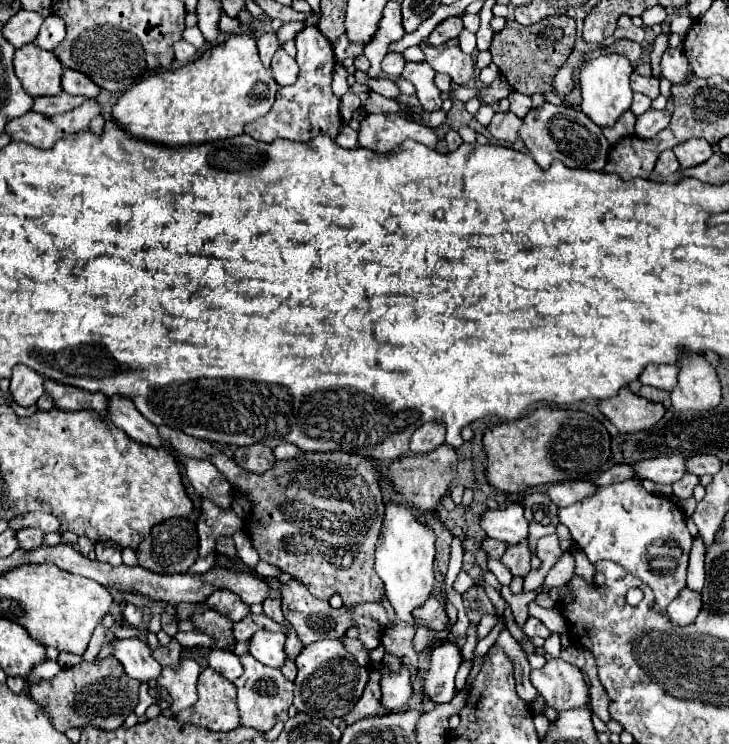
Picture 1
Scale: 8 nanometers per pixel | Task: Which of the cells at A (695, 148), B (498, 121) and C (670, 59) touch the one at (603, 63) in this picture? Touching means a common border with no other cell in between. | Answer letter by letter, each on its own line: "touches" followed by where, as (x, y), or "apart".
A: apart
B: apart
C: apart

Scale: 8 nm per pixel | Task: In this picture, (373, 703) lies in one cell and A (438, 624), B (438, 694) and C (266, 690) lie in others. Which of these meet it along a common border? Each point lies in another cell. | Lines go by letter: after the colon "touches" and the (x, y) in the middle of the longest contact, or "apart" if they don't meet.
A: apart
B: apart
C: apart

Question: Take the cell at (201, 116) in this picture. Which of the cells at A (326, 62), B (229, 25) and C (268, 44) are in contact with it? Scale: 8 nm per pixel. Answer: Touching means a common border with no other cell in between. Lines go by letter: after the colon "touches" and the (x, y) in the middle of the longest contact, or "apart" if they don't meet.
A: touches (265, 114)
B: touches (233, 34)
C: touches (259, 56)

